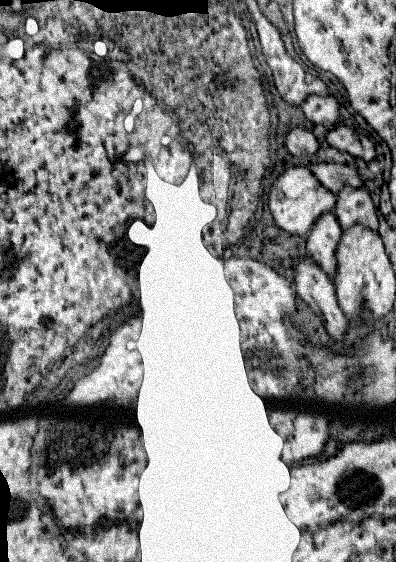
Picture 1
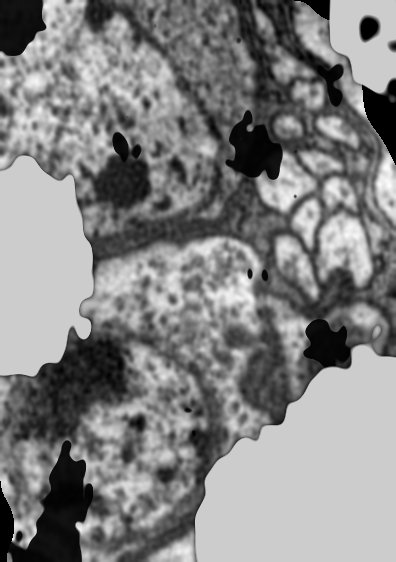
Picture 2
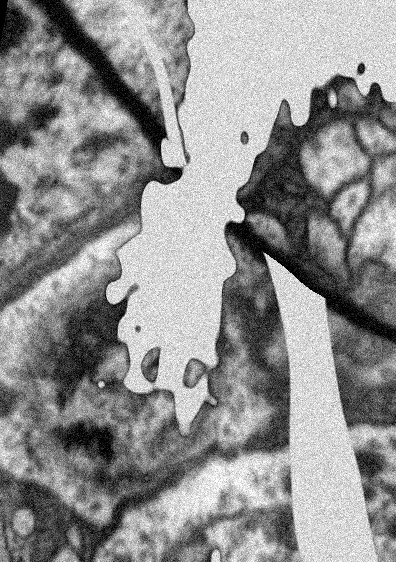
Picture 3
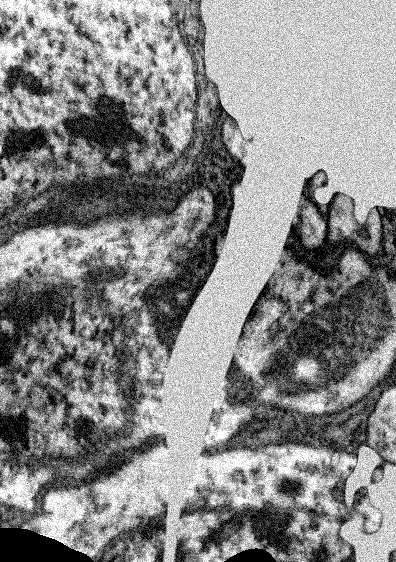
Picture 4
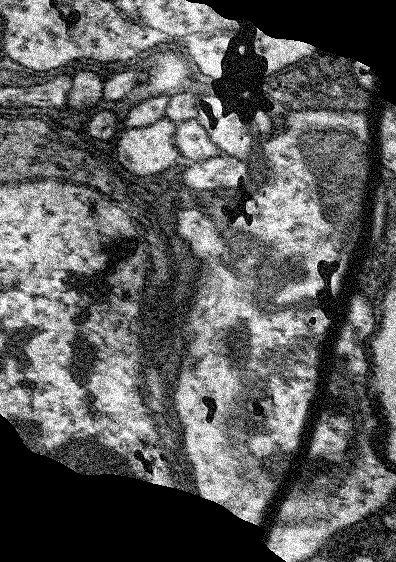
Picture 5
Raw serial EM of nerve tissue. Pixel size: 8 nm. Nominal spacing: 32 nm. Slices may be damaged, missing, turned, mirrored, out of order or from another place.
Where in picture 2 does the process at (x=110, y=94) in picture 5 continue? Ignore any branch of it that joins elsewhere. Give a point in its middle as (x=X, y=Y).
(x=332, y=125)

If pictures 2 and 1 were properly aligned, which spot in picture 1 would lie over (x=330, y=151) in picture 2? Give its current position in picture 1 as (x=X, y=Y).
(x=342, y=162)

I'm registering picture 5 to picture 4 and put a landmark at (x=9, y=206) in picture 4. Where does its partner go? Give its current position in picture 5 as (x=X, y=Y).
(x=142, y=404)

